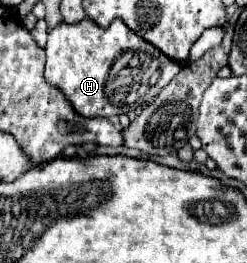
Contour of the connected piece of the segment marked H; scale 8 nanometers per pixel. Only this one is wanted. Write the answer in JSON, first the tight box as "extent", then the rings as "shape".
{"extent":[45,19,223,117],"shape":[[[91,19],[81,23],[59,23],[49,31],[45,81],[61,87],[77,113],[83,117],[111,117],[137,111],[149,103],[157,93],[187,65],[197,61],[203,53],[219,47],[223,29],[207,29],[203,37],[191,47],[187,61],[173,61],[155,45],[141,39],[121,19],[115,19],[107,29]]]}

